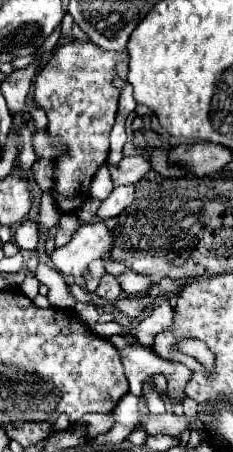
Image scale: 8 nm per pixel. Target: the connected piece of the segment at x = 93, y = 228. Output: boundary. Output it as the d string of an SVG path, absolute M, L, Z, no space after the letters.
M104 222L82 224L66 246L54 250L52 262L62 276L80 280L90 262L94 260L112 262L114 260L112 250L114 250L114 236Z

